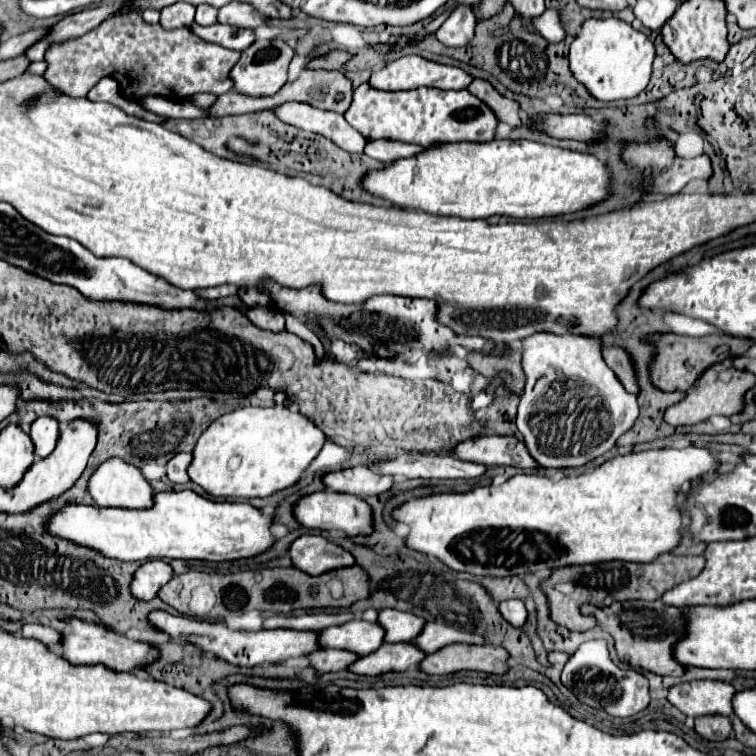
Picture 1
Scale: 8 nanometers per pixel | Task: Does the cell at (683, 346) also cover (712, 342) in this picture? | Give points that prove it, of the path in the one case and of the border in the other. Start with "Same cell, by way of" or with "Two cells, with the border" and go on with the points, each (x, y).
Same cell, by way of (695, 347)

